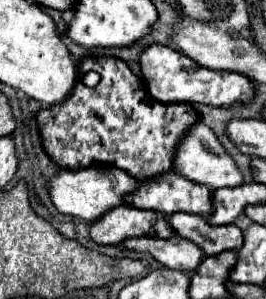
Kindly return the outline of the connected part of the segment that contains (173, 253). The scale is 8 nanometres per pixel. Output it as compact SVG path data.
M174 234L168 240L150 238L150 236L128 238L128 240L120 242L120 246L126 250L134 250L134 252L148 252L162 266L184 270L184 272L192 272L196 266L200 266L200 260L204 258L202 250L196 244L192 244L190 240L186 240L178 234Z

